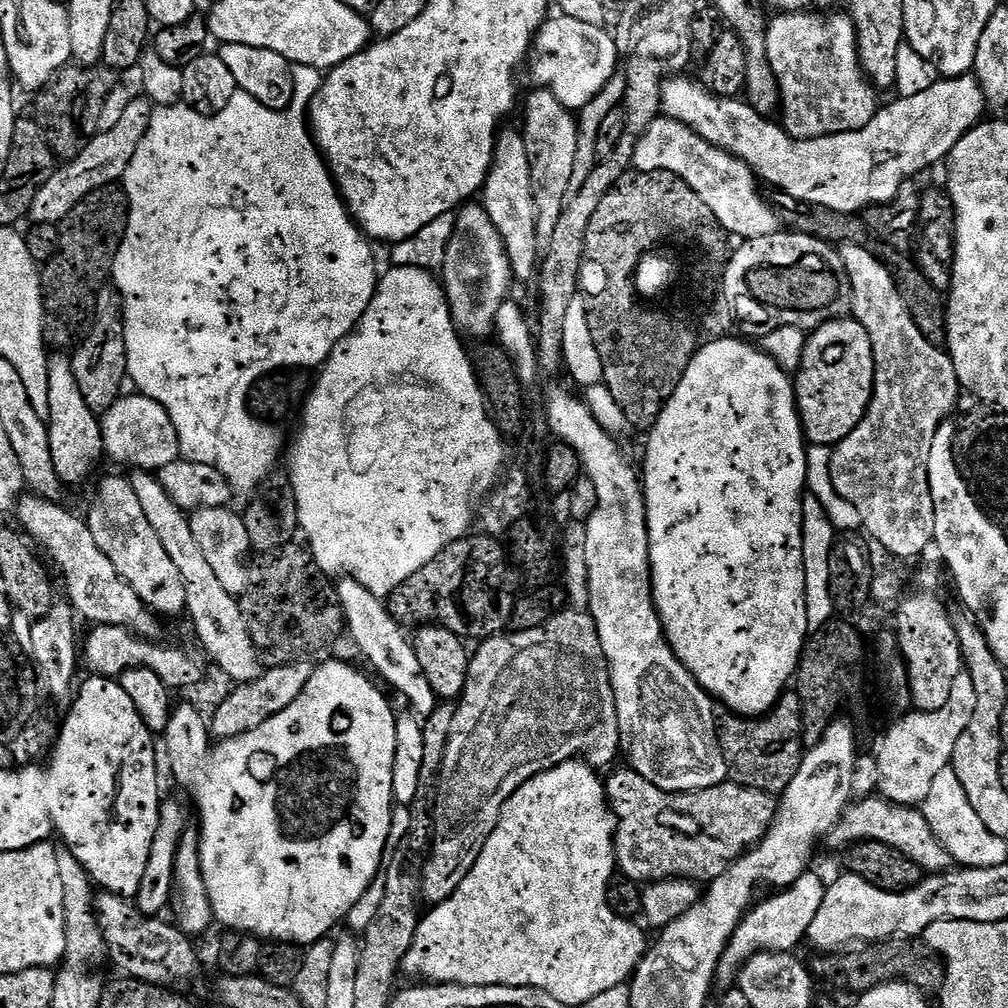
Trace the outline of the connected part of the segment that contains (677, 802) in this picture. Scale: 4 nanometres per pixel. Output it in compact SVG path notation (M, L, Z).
M624 766L621 772L614 773L612 777L607 777L606 791L608 793L608 805L611 806L612 812L616 816L616 867L619 875L637 882L675 880L677 878L693 882L701 882L700 880L711 882L727 871L731 864L739 859L741 855L748 852L749 849L755 848L760 843L776 816L778 803L777 797L773 793L763 792L757 788L747 788L741 784L733 784L731 782L710 786L706 790L698 790L697 792L663 792L658 786L654 786L654 782L646 782L646 778L642 778L642 774L633 772L631 767L628 766Z

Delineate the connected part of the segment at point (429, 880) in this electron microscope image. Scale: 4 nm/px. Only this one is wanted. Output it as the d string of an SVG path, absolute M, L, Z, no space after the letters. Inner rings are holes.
M563 610L557 612L546 621L545 624L530 630L521 632L509 631L507 634L491 636L489 640L483 641L480 648L471 653L468 662L468 681L464 687L464 695L456 704L454 714L454 726L450 726L450 742L446 742L446 758L442 762L442 774L440 775L440 790L436 794L436 815L432 829L432 847L429 848L424 862L424 875L422 877L422 900L425 905L435 906L448 900L462 886L462 878L474 870L478 862L478 854L482 854L482 846L486 846L486 838L498 826L498 818L506 806L506 802L514 795L530 778L550 770L567 760L575 760L583 757L587 763L597 770L603 770L608 763L622 752L620 742L620 727L618 726L618 710L614 702L614 686L612 685L612 671L608 665L606 654L602 650L602 642L598 638L596 624L592 621L592 613L587 610L581 612L570 612Z

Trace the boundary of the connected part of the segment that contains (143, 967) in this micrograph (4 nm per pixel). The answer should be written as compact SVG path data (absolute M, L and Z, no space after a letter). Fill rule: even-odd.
M101 891L96 896L95 914L100 919L100 929L104 935L104 947L109 961L113 960L121 968L125 977L141 980L147 984L161 986L180 986L192 980L200 972L200 956L196 953L193 941L185 932L181 932L175 923L164 921L164 918L149 918L136 907L131 899L115 896L112 892Z

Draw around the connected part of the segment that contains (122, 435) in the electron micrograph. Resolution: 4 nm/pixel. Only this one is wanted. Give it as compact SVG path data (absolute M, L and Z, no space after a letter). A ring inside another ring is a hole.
M139 394L128 395L121 395L100 420L107 459L129 464L129 469L132 470L159 473L161 468L170 466L170 462L181 459L178 430L174 430L170 414L166 414L166 410L158 402Z

